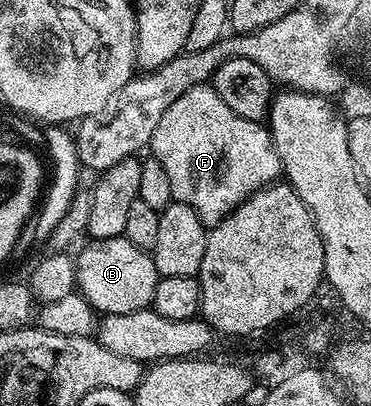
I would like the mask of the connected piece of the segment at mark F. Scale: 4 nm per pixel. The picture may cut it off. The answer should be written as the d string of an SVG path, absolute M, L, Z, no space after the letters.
M204 85L189 89L189 93L181 93L169 109L165 109L165 117L157 125L149 144L150 154L165 169L169 177L169 186L173 189L173 200L193 208L197 217L201 217L203 226L210 229L225 218L234 207L238 207L254 193L260 191L280 178L283 166L275 152L270 130L263 123L245 121L245 117L237 117L221 97L217 97L214 86Z

